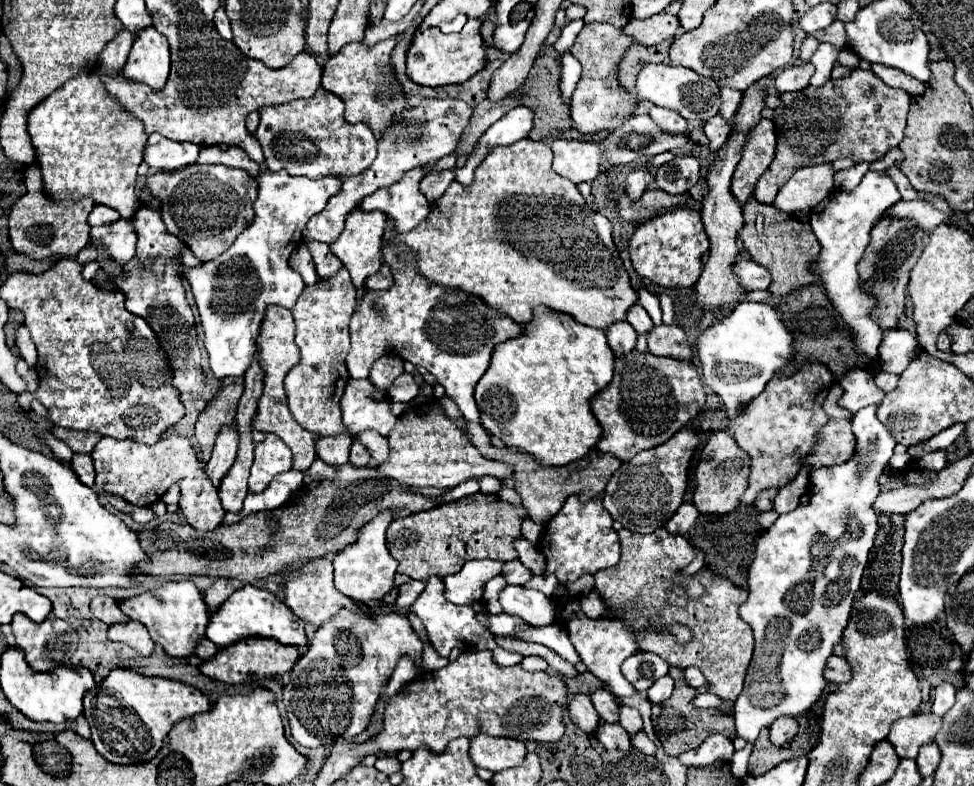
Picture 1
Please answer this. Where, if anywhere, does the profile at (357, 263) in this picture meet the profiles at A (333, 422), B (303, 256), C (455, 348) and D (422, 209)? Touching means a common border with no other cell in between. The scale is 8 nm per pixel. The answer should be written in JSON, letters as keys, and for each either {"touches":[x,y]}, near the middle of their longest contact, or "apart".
{"A":{"touches":[350,276]},"B":"apart","C":{"touches":[381,251]},"D":{"touches":[374,210]}}

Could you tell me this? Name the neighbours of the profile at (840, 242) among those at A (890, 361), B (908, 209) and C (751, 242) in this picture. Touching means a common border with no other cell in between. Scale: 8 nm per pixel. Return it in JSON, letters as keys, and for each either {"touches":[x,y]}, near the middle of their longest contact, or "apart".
{"A":{"touches":[880,342]},"B":{"touches":[891,206]},"C":{"touches":[819,250]}}

